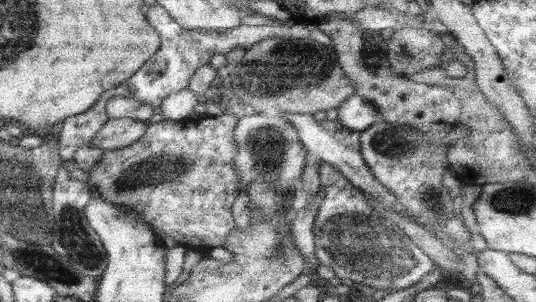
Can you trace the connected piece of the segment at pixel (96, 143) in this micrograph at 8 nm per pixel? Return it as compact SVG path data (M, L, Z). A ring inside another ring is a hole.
M109 118L90 139L90 145L104 151L122 149L138 141L146 128L146 122L133 118Z

